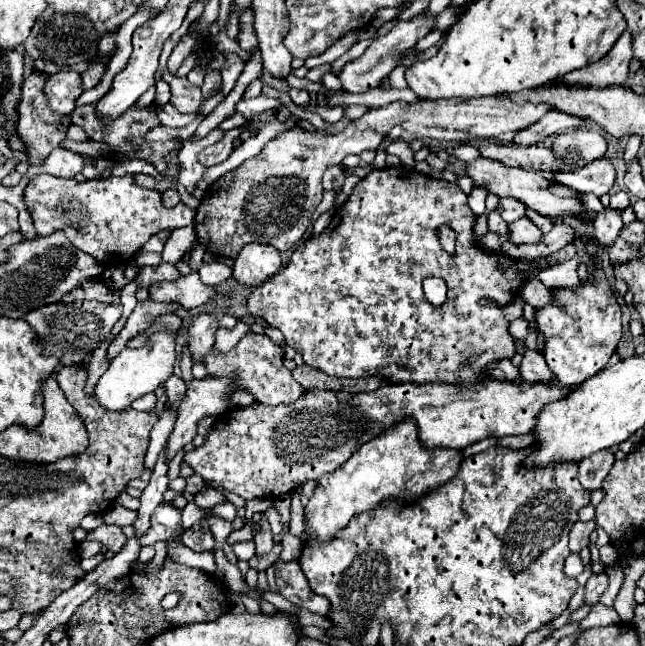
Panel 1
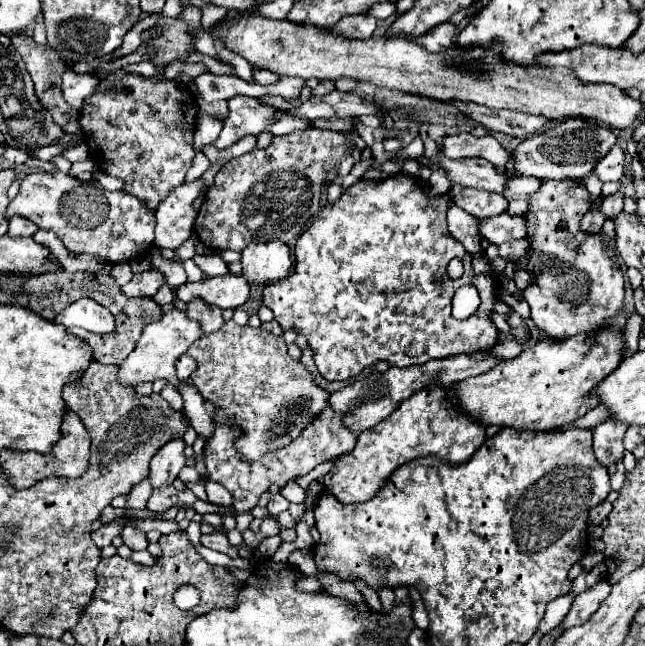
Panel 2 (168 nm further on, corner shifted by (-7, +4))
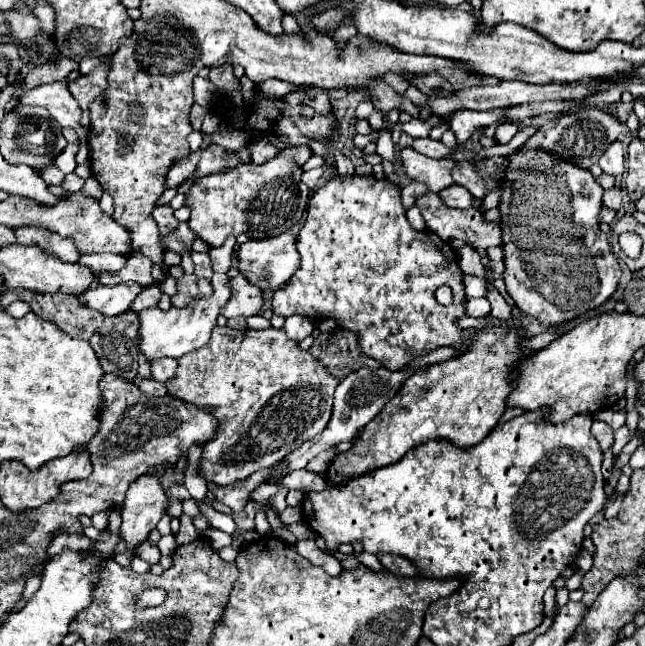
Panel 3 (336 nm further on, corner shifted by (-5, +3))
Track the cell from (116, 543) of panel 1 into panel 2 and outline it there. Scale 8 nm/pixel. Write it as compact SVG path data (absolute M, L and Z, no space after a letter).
M124 527L122 533L120 533L124 545L128 545L132 551L140 551L140 549L146 549L148 547L148 541L146 541L146 535L140 531L140 529L134 529L134 527Z

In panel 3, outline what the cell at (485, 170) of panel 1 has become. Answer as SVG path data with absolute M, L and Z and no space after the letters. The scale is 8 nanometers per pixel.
M402 148L400 156L398 156L398 164L402 166L402 170L408 178L428 186L428 190L432 190L432 192L440 192L446 186L454 184L450 170L456 162L450 158L434 160L434 158L426 158L426 156L414 152L412 148Z

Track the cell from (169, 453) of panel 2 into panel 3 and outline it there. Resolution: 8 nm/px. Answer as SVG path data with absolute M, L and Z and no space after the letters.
M162 472L158 474L148 474L148 476L142 476L134 482L134 486L130 486L130 490L126 492L126 500L122 504L122 524L120 524L120 536L124 538L126 542L126 552L114 556L114 562L118 562L120 566L124 568L130 568L132 564L132 558L136 556L134 550L136 546L140 546L142 542L148 540L148 534L156 528L158 520L162 518L164 514L164 508L166 508L166 494L162 492L162 486L160 486L160 478Z

